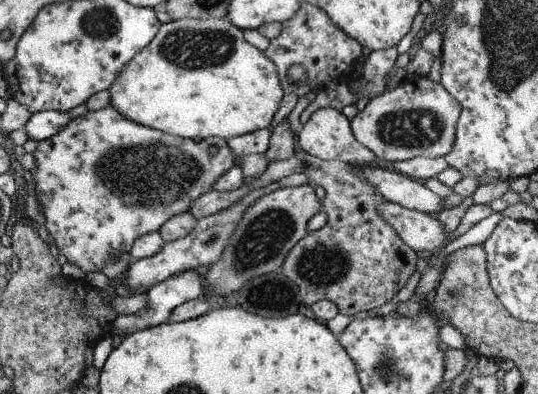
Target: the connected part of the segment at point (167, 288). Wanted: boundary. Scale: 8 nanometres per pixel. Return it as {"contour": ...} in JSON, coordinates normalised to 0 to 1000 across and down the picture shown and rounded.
{"contour":[[[366,680],[338,685],[297,718],[284,721],[270,739],[275,754],[275,784],[260,799],[240,797],[219,802],[210,815],[214,845],[227,845],[227,855],[245,843],[264,838],[310,815],[312,797],[329,774],[362,761],[372,749],[372,713]]]}

